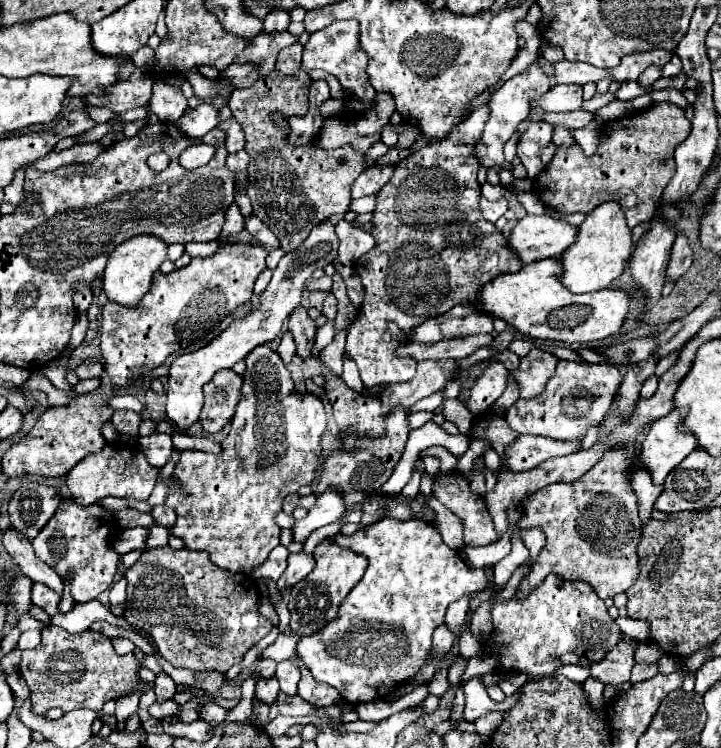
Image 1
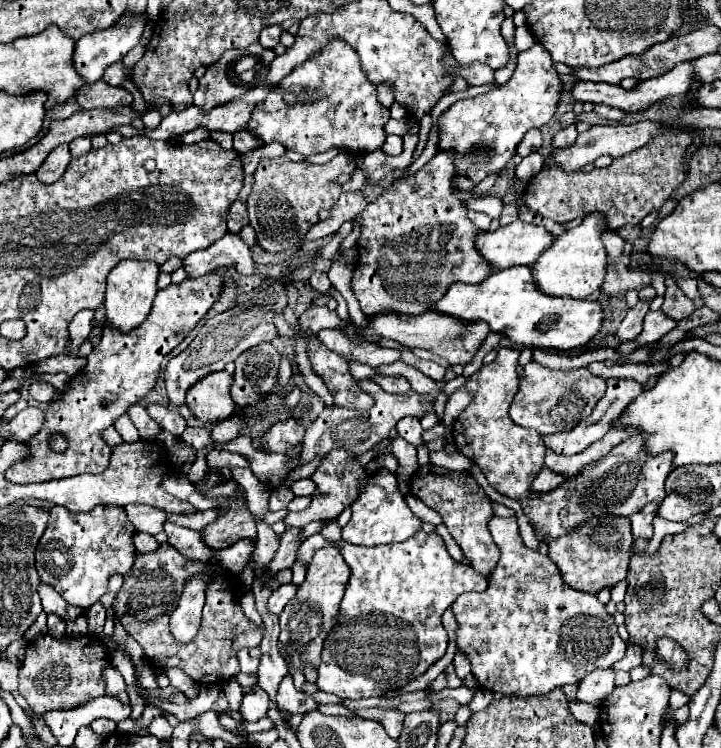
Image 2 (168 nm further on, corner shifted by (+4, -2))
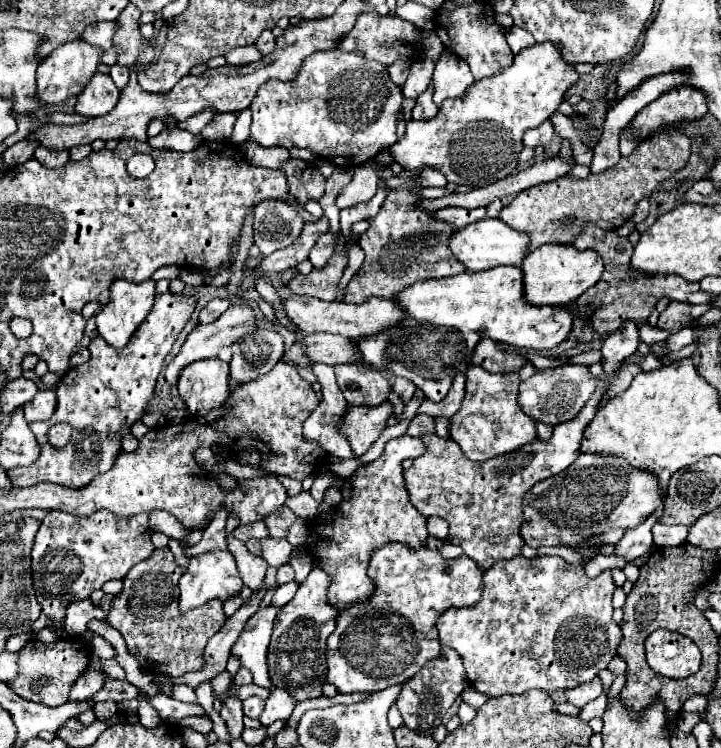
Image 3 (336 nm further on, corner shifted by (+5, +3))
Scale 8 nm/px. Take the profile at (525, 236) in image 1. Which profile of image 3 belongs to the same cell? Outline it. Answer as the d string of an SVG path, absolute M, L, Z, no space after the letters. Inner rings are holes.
M482 219L464 229L456 229L448 241L448 247L456 261L460 261L466 271L486 271L498 265L520 267L528 251L528 235L508 229L500 219Z

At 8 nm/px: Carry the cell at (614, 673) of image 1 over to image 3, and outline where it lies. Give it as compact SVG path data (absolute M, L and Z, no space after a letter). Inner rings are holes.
M598 677L592 679L592 681L588 681L588 683L578 685L576 689L568 689L568 691L566 691L568 703L572 703L572 705L576 705L576 707L584 707L586 703L594 701L594 699L600 697L600 695L602 695L602 683L600 683Z

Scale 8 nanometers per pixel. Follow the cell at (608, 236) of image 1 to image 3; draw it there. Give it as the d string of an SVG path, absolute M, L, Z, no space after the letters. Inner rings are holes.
M542 245L534 253L530 253L522 263L524 299L536 307L572 305L572 301L576 301L588 287L596 285L602 271L604 271L602 259L590 249L578 253L574 245Z

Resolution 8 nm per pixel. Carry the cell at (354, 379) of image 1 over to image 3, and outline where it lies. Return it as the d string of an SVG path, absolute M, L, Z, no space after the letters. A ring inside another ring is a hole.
M386 401L378 407L350 407L342 419L342 431L346 433L354 457L362 457L370 445L386 429L386 419L392 415L392 405Z

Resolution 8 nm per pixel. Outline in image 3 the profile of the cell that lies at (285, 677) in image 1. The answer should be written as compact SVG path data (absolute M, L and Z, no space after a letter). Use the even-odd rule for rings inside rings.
M272 689L270 697L266 701L266 709L260 715L260 723L264 727L268 727L278 719L286 721L292 715L294 707L296 707L296 701L290 697L290 693L286 689Z

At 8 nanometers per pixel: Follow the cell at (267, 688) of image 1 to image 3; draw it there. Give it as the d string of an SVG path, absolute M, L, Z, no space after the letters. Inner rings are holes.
M248 697L244 699L244 715L250 719L258 719L264 711L264 701L260 697Z

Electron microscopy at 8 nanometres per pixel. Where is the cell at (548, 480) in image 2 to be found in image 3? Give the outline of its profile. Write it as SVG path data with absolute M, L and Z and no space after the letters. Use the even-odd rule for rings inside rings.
M626 321L626 325L622 329L618 329L616 333L608 335L604 339L604 345L600 349L602 353L602 359L600 359L600 365L602 365L602 375L598 377L600 385L596 385L596 393L592 393L588 405L584 405L584 409L580 409L580 413L572 419L572 421L566 421L564 425L556 425L554 431L552 431L552 437L548 441L542 441L542 439L536 439L534 443L528 443L528 445L522 445L518 447L516 451L512 453L506 453L506 455L500 455L500 457L492 457L488 461L470 461L462 449L456 445L456 441L452 439L442 439L434 433L424 433L420 435L420 439L424 441L426 445L426 453L422 457L416 457L414 459L414 465L404 473L406 477L406 487L408 487L408 493L410 493L410 499L412 499L412 505L424 515L424 517L442 517L448 521L450 525L450 531L448 531L448 537L454 545L460 545L462 551L474 559L480 569L488 569L488 565L494 565L496 561L500 559L512 559L516 555L520 555L522 547L524 547L524 541L520 537L520 525L523 521L522 511L522 499L524 495L542 479L548 479L552 475L558 475L560 471L564 471L570 463L576 461L578 453L580 453L580 441L582 441L582 433L586 429L586 425L592 421L592 417L596 415L602 399L606 397L606 391L608 391L608 385L610 385L610 375L612 373L618 373L620 367L626 363L628 357L632 357L636 353L640 345L640 337L638 337L638 327L630 321Z

